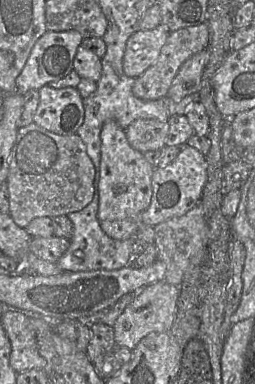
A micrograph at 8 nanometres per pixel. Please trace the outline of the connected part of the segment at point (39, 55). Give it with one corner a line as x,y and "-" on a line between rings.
47,30
34,44
25,66
16,79
18,92
24,95
31,89
39,90
44,85
67,76
74,70
74,58
83,39
76,30
60,32

